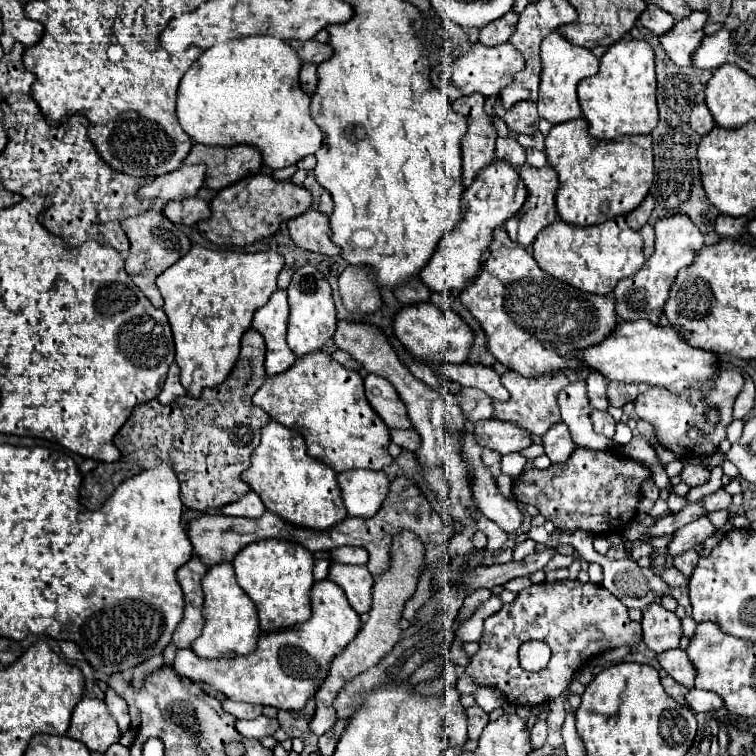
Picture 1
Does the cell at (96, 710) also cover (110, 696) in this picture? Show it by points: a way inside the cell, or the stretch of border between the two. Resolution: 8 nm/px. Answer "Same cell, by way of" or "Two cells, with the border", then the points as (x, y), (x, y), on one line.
Two cells, with the border (105, 699), (105, 704), (107, 705), (108, 711), (111, 713), (111, 716), (115, 719), (116, 725), (119, 727), (119, 730), (122, 734)

